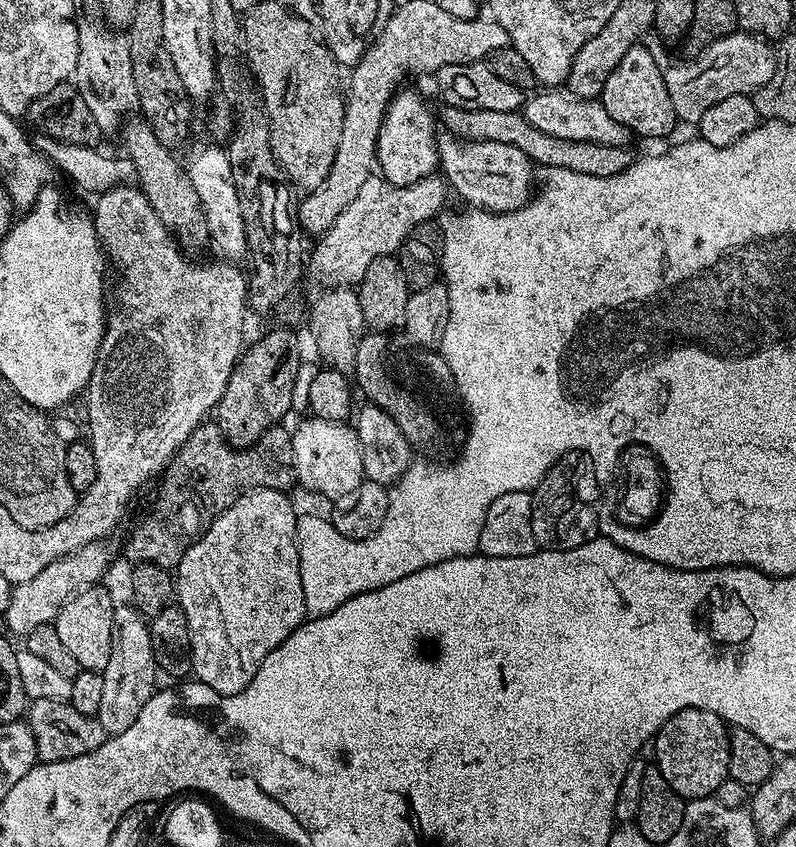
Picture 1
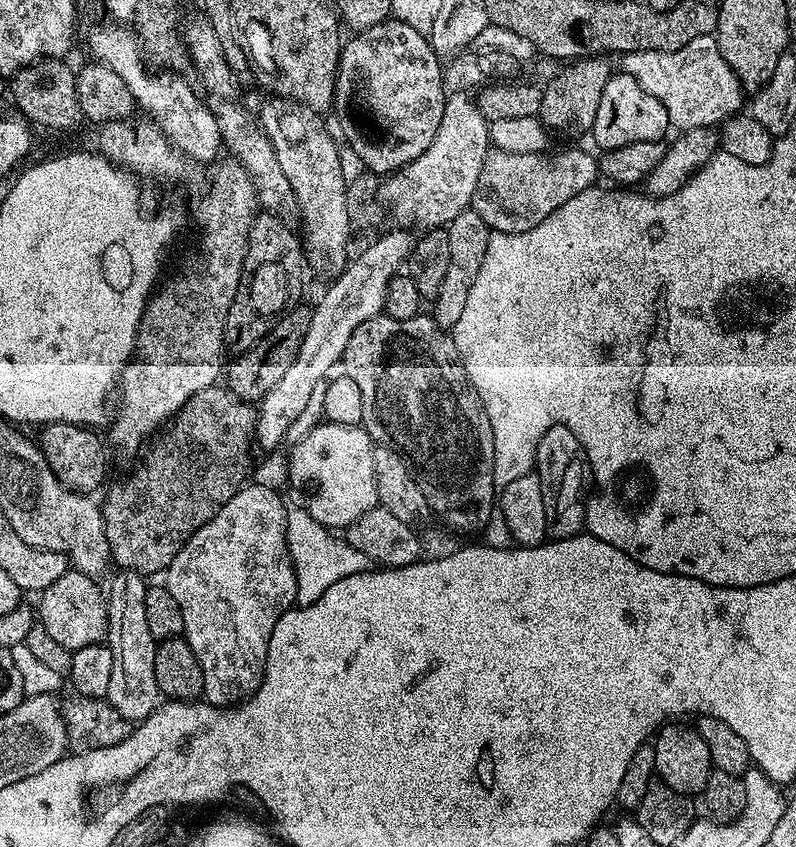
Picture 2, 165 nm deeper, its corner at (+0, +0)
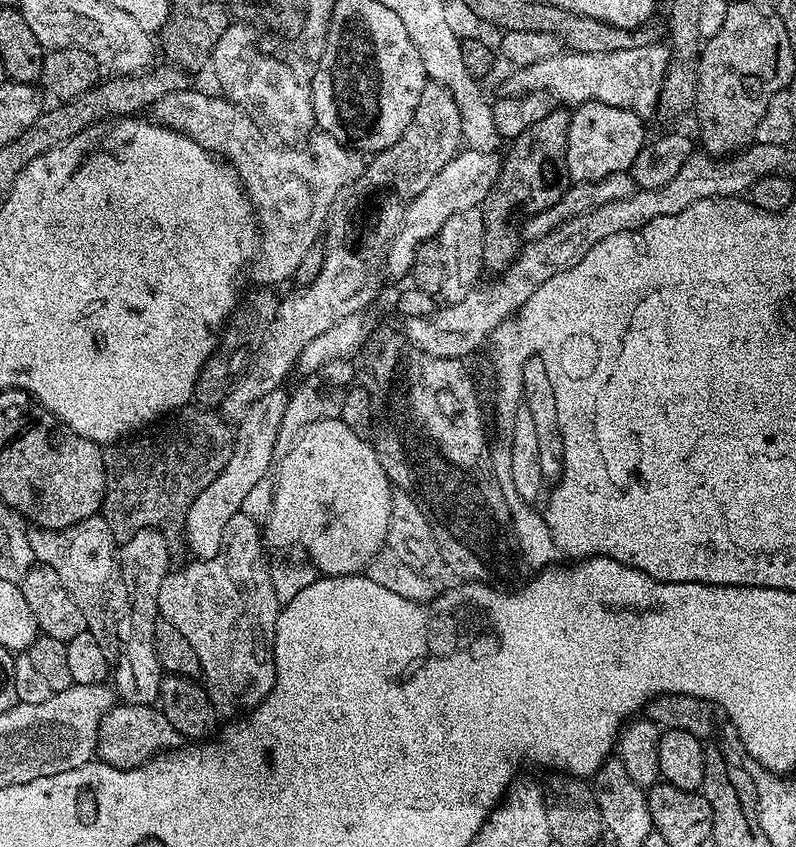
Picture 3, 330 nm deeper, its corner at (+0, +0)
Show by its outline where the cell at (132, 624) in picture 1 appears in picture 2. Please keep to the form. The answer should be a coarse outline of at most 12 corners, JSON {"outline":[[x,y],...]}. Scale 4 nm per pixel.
{"outline":[[125,571],[107,589],[114,671],[106,699],[129,722],[162,700],[149,585]]}

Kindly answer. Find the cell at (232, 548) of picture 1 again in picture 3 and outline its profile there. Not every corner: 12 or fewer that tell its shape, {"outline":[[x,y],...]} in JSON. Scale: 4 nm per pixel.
{"outline":[[253,517],[169,571],[160,616],[221,717],[276,681],[274,594]]}

